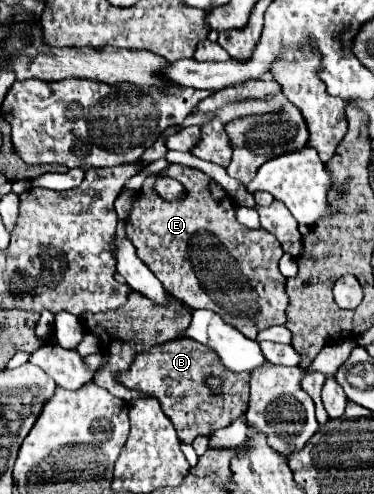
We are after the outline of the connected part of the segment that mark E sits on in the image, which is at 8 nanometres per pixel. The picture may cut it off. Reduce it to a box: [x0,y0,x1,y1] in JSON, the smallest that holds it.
[126,164,286,340]

